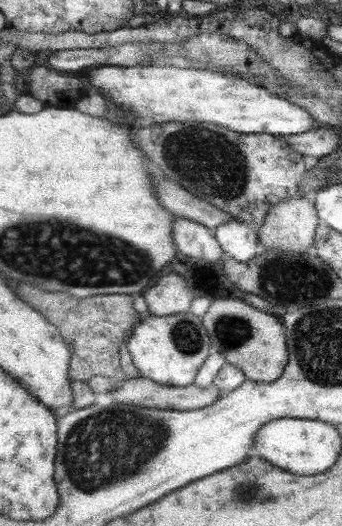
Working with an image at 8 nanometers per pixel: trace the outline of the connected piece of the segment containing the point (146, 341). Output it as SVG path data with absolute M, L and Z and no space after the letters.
M189 311L171 316L142 316L125 341L139 376L163 386L190 385L211 350L206 326L203 326L199 316Z

